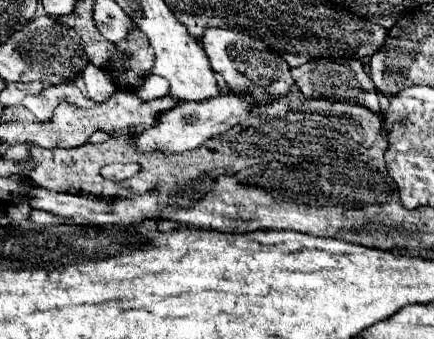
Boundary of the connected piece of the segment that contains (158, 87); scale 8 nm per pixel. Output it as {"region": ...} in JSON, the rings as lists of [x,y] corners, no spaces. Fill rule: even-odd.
{"region":[[[150,76],[150,80],[144,80],[144,86],[140,90],[136,90],[134,94],[140,96],[142,100],[154,100],[154,98],[166,96],[168,90],[170,90],[170,86],[164,78],[152,78]]]}

